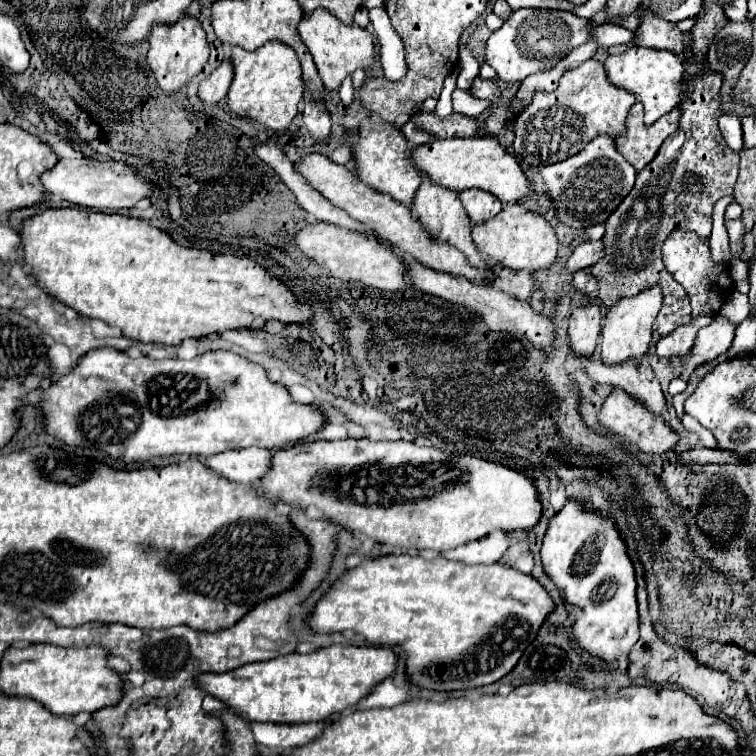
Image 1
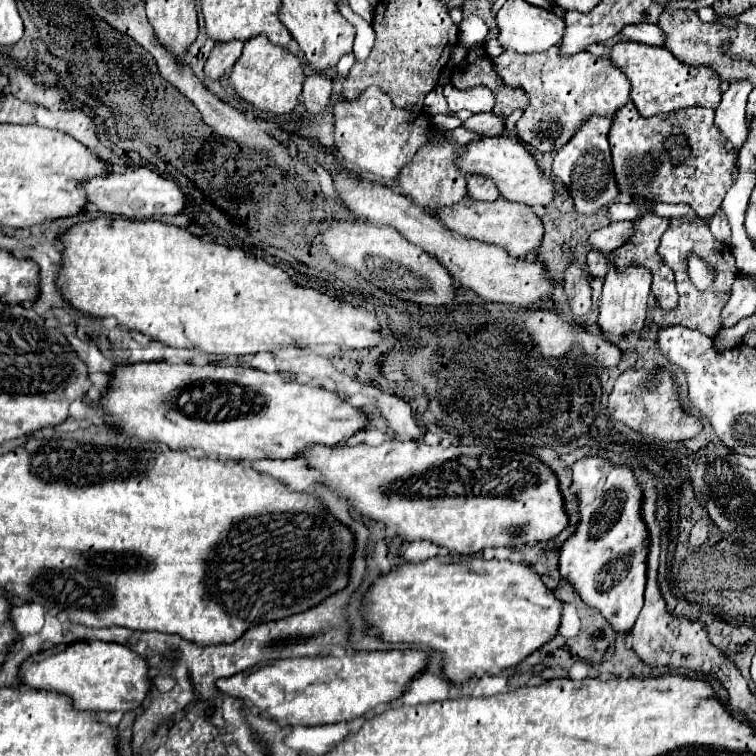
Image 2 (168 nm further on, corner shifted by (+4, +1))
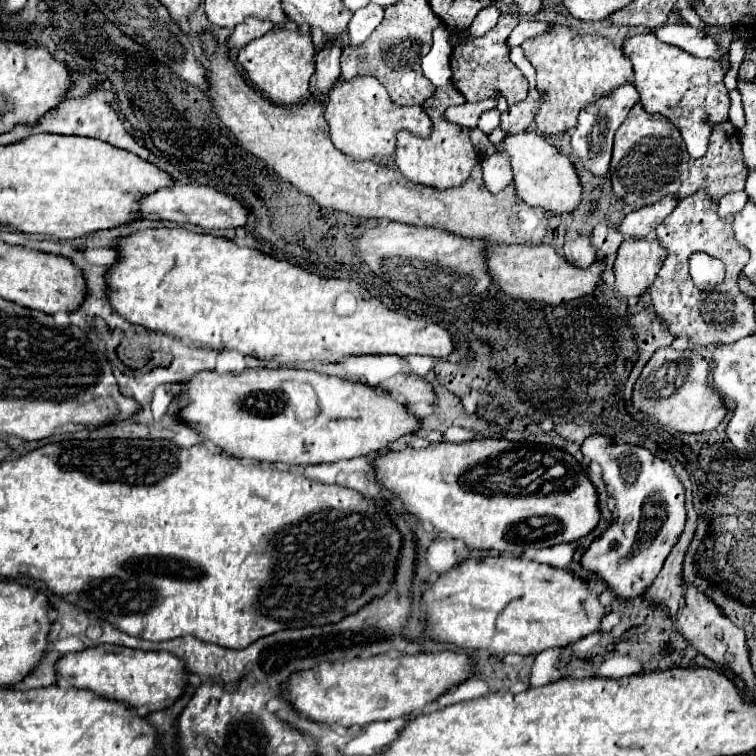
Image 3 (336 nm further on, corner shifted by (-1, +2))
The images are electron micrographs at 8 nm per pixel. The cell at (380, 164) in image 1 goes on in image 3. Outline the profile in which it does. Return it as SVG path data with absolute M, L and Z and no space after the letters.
M358 76L352 82L340 80L328 94L324 116L330 126L334 146L354 160L384 162L392 158L396 152L398 132L410 132L418 138L428 138L432 134L432 120L422 106L394 104L386 88L372 76Z

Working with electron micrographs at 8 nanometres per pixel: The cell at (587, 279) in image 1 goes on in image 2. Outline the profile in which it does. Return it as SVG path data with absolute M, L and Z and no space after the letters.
M589 251L589 255L587 255L587 271L589 271L589 275L605 277L607 269L609 269L609 261L607 261L605 253Z

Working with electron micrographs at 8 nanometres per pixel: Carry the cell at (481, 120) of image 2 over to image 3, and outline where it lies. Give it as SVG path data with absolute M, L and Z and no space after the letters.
M530 90L528 96L526 96L526 100L522 100L516 106L508 106L508 110L502 112L502 116L500 116L500 128L506 134L524 132L532 124L532 118L536 114L536 106L538 104L540 104L538 90Z

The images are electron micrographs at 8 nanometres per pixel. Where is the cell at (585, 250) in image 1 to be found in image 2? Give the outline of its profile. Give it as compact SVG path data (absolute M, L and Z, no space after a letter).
M619 221L619 223L609 223L607 227L595 231L589 241L591 241L591 249L599 249L599 251L615 251L619 249L619 245L625 245L631 237L633 237L635 225L633 221Z

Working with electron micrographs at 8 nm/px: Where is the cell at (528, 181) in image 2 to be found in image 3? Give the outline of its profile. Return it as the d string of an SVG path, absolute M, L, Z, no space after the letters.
M520 132L510 134L498 146L510 158L510 166L514 172L514 186L516 196L530 206L540 206L552 214L572 212L580 204L582 186L578 182L576 170L568 156L560 154L544 136L536 132Z

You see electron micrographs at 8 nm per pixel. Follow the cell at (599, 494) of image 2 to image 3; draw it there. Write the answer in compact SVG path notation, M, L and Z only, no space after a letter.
M590 436L580 450L588 462L600 466L602 480L606 486L612 486L612 498L616 500L612 522L604 534L592 540L580 564L588 572L598 574L618 598L634 600L652 586L668 550L672 550L684 528L684 488L672 466L646 448L614 442L606 436Z

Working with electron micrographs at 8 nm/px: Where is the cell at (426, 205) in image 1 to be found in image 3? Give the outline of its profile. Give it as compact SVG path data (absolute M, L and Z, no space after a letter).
M436 88L434 96L424 104L424 110L434 122L434 132L428 140L416 138L408 132L400 132L396 140L396 166L408 178L410 182L418 182L424 186L432 186L438 190L448 190L448 188L458 188L462 186L468 178L472 168L478 164L478 156L470 144L468 138L468 128L462 128L458 124L452 124L444 118L444 110L452 104L464 104L464 96L454 88Z

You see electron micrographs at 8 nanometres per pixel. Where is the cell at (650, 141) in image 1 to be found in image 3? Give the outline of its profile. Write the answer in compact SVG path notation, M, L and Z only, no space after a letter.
M640 104L632 106L630 114L614 136L614 154L610 162L612 188L618 198L634 208L650 206L668 194L682 200L700 190L706 192L714 202L720 202L722 196L744 190L746 176L748 172L742 164L740 136L730 120L712 126L708 150L702 158L692 158L686 152L680 130L670 120L648 114Z

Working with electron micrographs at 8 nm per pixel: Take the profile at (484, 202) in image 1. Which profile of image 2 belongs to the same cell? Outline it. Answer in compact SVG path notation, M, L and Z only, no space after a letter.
M471 175L467 181L469 197L475 201L495 201L497 199L497 187L491 183L491 179L483 179L481 175Z

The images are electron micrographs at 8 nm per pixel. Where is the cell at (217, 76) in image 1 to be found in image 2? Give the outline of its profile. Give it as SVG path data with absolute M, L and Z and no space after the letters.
M235 39L227 43L217 43L205 63L205 75L211 79L221 79L223 75L227 75L233 69L235 61L239 59L243 43L245 41L235 41Z

